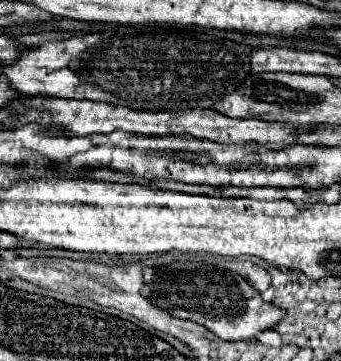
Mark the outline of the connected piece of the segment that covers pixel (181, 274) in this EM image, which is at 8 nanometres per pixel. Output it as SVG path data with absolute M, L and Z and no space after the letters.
M171 262L161 264L155 270L153 282L145 282L141 294L171 316L205 326L221 340L253 340L257 332L269 330L285 318L285 310L265 302L241 276L235 276L235 272L227 272L225 268L197 262Z

